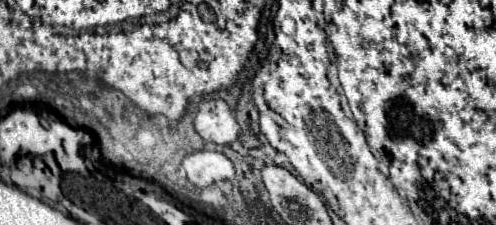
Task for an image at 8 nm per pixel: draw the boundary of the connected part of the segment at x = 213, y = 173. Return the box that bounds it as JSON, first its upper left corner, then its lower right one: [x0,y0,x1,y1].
[182,151,234,187]

